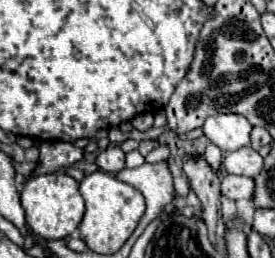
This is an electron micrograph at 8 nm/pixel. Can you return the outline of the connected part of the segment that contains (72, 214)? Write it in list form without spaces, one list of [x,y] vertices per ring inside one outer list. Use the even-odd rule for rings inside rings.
[[[64,172],[30,178],[20,192],[20,202],[26,212],[28,228],[38,238],[44,238],[44,240],[68,238],[78,228],[78,224],[84,216],[84,200],[78,192],[78,182]]]

